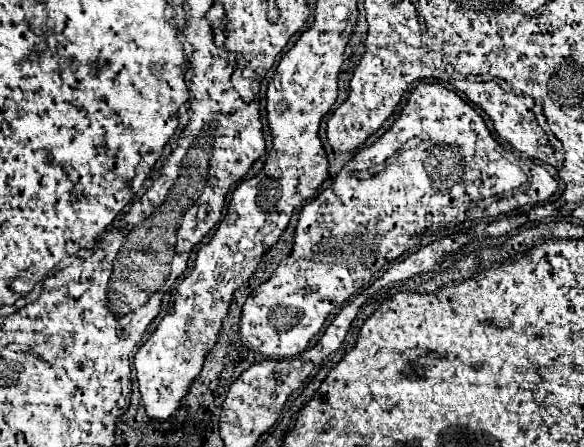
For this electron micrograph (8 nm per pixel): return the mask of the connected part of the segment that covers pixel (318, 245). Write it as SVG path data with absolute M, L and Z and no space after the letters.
M439 82L417 84L391 128L377 142L361 148L341 168L335 182L305 204L295 228L291 254L243 304L239 340L267 358L293 358L307 348L331 312L367 288L387 264L405 252L435 240L441 230L455 228L465 220L503 216L521 206L545 202L557 192L559 180L545 166L533 160L509 160L505 154L507 150L493 138L485 120L455 90Z

